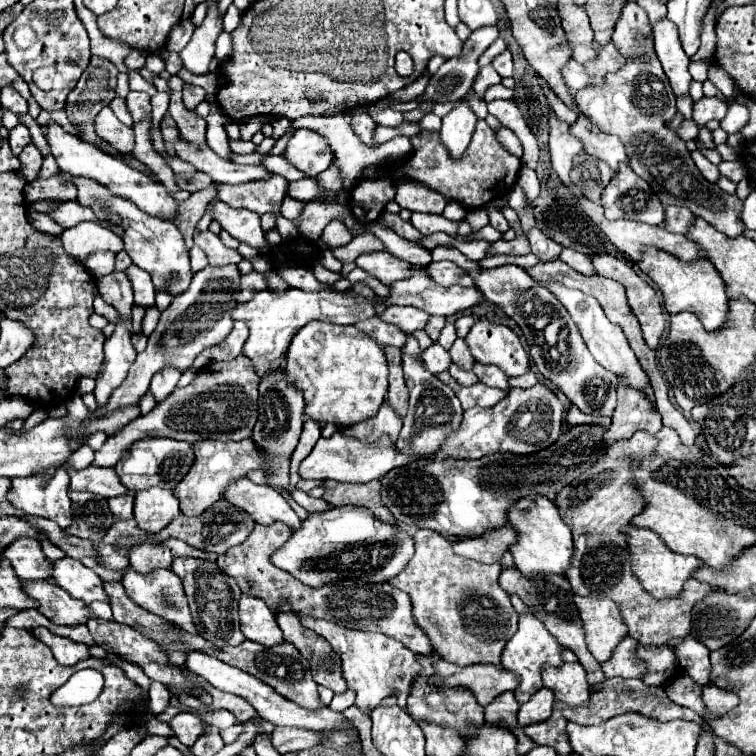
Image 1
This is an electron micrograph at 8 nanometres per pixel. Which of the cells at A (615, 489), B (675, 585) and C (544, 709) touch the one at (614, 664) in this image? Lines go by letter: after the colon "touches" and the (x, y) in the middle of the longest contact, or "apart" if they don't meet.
A: touches (633, 638)
B: apart
C: apart

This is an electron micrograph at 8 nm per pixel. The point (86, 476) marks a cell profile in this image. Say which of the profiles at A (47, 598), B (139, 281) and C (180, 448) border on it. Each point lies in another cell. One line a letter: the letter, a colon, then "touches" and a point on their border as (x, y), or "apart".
A: apart
B: apart
C: touches (120, 480)

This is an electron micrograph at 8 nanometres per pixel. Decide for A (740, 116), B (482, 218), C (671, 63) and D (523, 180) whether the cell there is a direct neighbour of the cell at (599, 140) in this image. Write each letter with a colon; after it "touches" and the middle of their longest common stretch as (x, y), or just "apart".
A: apart
B: apart
C: apart
D: apart

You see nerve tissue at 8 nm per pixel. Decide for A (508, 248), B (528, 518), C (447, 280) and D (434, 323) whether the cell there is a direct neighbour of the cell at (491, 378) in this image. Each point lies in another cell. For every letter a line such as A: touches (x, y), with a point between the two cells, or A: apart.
A: apart
B: apart
C: apart
D: apart

